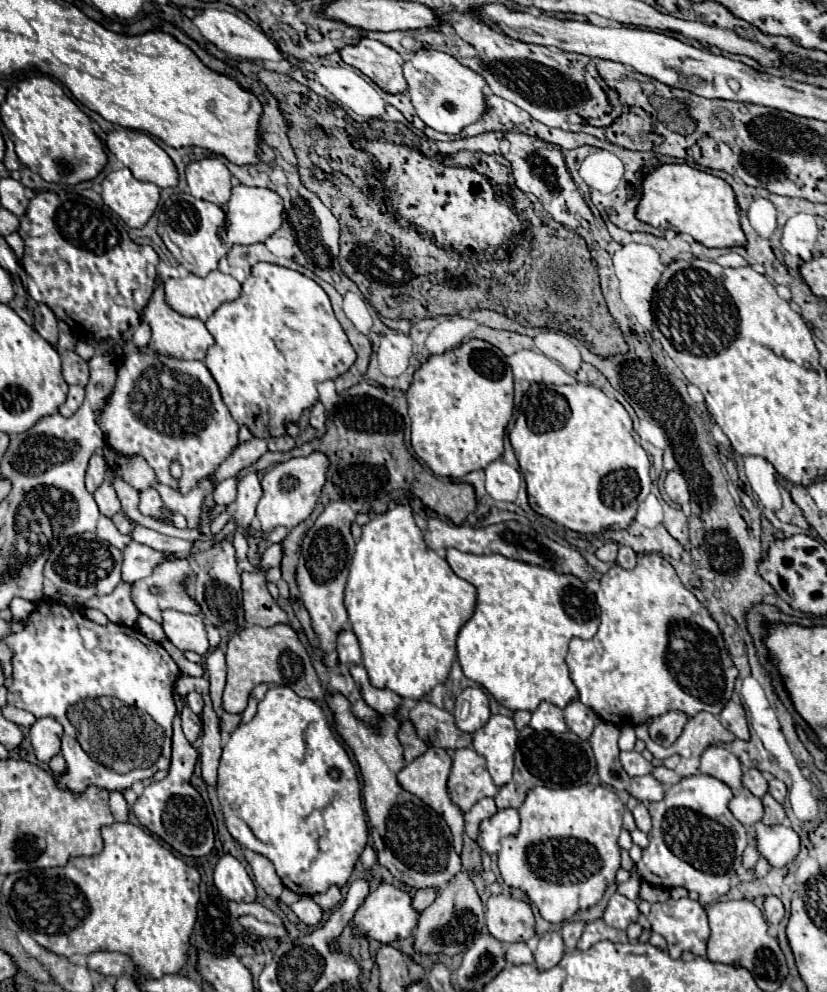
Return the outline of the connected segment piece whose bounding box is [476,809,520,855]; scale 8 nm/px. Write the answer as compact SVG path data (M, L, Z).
M502 809L496 815L492 815L492 817L488 817L488 819L484 819L480 823L480 831L478 831L476 843L486 853L494 855L494 853L500 851L500 839L504 835L516 833L518 825L520 825L518 811L516 809Z

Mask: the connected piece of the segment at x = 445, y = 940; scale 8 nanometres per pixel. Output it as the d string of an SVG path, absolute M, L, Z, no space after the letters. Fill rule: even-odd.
M462 871L452 879L450 885L446 885L436 901L420 913L416 931L414 931L414 953L416 955L458 955L460 951L466 951L474 939L484 929L484 907L482 901L470 881L468 871Z

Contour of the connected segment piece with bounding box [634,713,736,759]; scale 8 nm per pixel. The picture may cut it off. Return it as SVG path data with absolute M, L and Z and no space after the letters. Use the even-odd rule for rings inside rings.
M700 713L696 717L690 717L686 727L684 727L684 733L680 735L680 739L664 749L660 745L656 745L650 737L648 737L648 729L646 725L636 725L636 737L644 739L646 741L646 749L656 757L656 759L668 759L670 755L678 753L682 757L700 757L700 753L708 747L708 745L714 745L714 743L730 743L734 741L736 737L720 723L718 717L714 715L708 715L708 713Z

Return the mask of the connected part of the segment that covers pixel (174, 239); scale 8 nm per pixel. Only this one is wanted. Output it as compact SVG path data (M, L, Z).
M186 193L172 195L158 215L158 235L162 237L168 251L184 265L190 273L206 277L218 267L218 261L228 253L226 245L218 237L218 229L224 225L224 211L220 205L196 199Z

